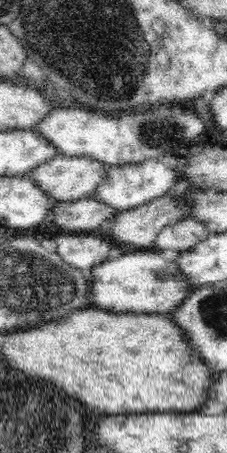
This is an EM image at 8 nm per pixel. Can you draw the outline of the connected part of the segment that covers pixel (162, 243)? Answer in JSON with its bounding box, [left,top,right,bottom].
[153,218,210,251]

